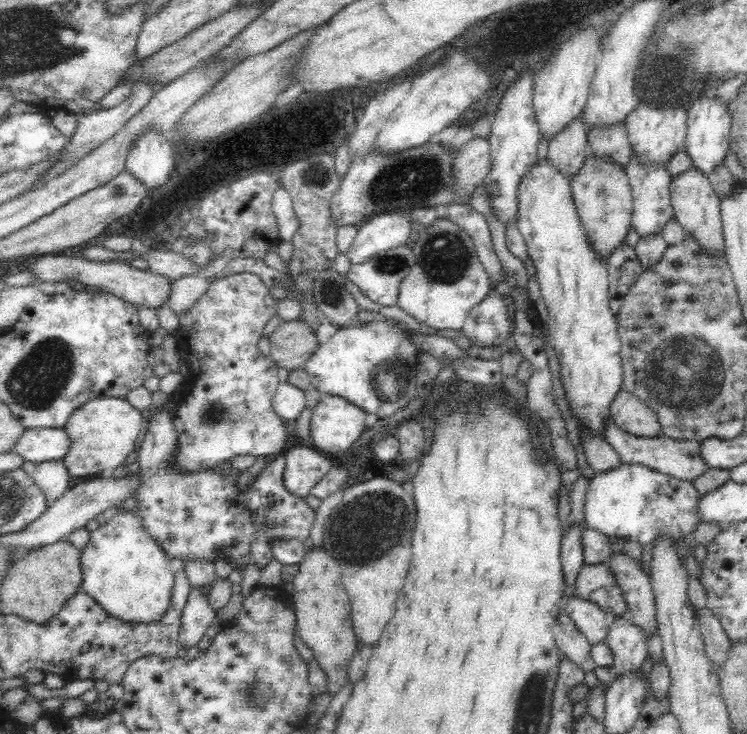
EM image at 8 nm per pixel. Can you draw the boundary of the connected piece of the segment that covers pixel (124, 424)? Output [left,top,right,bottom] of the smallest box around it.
[61,397,144,477]

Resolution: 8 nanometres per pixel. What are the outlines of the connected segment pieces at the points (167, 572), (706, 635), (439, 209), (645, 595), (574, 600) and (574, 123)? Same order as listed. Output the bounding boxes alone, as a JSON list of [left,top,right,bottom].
[[80,508,174,624],[695,608,731,666],[435,204,503,290],[604,552,657,638],[562,594,614,645],[549,115,589,180]]

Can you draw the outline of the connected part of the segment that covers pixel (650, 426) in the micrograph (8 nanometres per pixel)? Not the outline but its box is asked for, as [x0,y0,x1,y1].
[608,386,662,437]

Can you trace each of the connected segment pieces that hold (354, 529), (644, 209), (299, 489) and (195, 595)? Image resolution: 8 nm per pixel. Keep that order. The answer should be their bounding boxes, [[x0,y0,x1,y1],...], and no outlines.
[[323,475,416,644],[625,152,673,235],[283,446,335,497],[179,585,215,646]]

